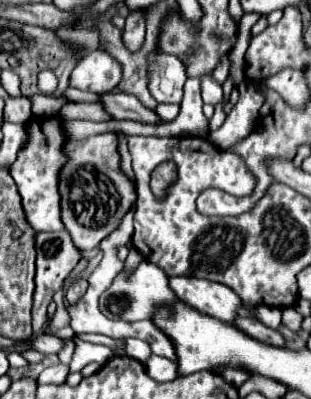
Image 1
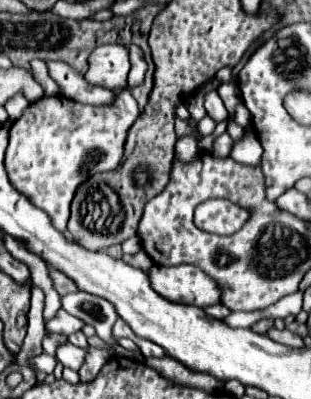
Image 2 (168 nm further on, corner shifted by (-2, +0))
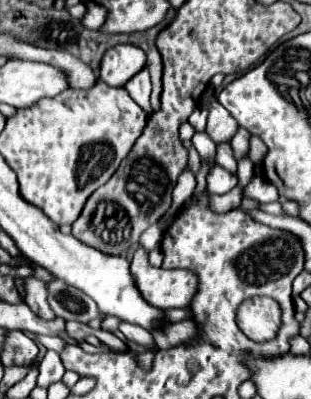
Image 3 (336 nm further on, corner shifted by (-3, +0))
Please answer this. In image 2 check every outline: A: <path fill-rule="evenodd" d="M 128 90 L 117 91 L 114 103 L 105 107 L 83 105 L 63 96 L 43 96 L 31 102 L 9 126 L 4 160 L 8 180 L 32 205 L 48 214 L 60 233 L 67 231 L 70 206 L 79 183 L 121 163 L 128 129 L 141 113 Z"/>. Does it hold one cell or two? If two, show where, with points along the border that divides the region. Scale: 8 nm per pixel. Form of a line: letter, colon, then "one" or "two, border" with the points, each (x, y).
A: one

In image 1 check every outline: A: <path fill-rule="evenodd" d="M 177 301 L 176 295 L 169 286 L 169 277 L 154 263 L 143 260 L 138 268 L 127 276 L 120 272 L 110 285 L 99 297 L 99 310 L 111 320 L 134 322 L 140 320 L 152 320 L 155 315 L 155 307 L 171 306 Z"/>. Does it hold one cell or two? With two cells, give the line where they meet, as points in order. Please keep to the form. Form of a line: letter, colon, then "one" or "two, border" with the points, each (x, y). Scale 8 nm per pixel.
A: one

